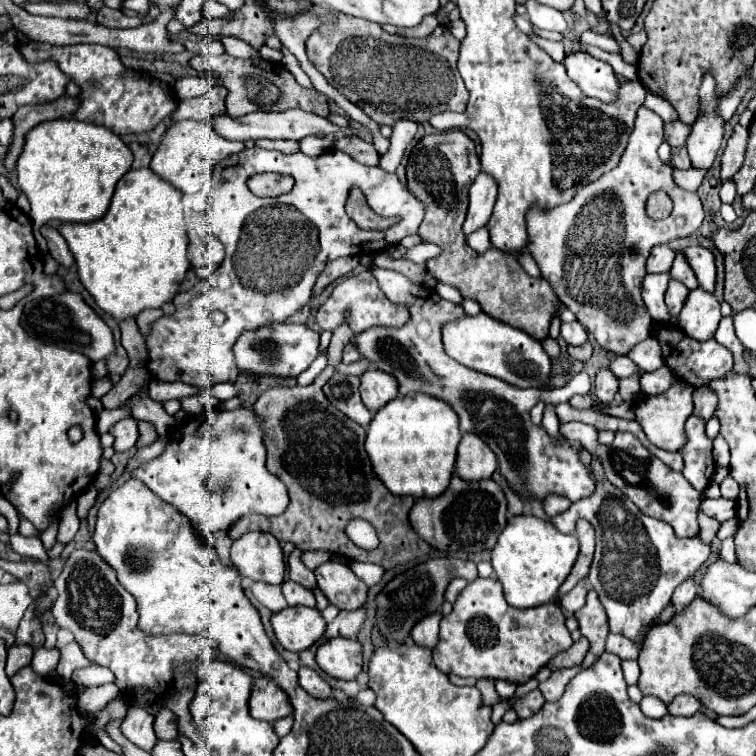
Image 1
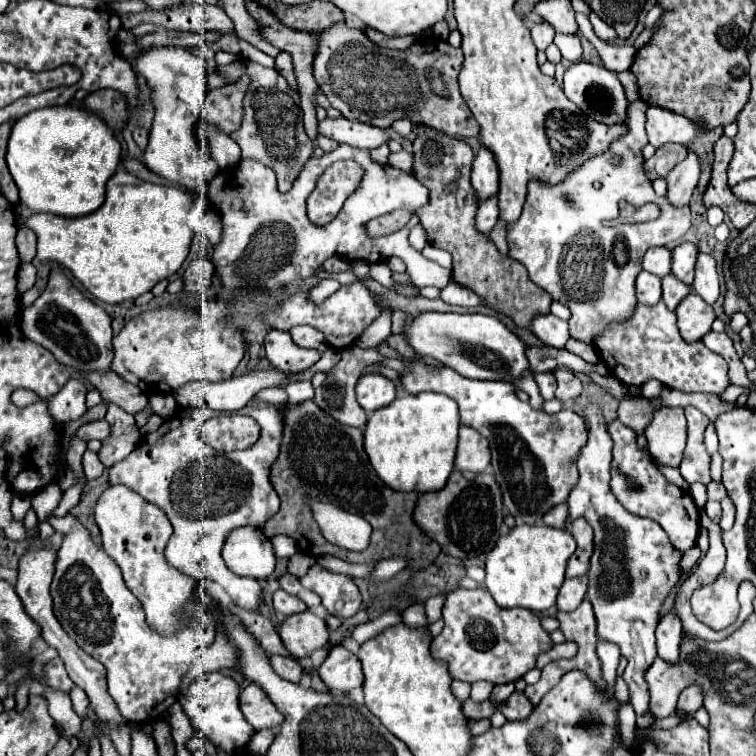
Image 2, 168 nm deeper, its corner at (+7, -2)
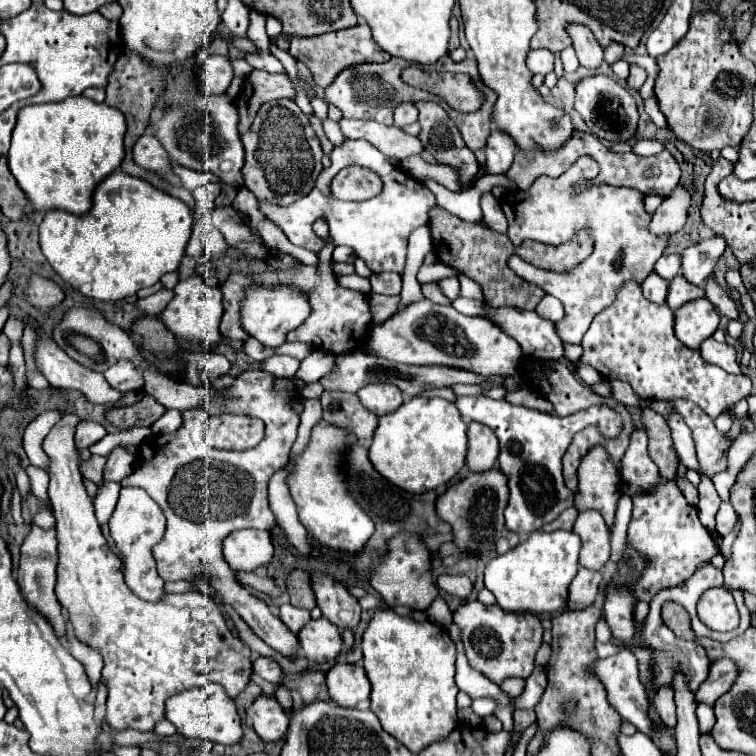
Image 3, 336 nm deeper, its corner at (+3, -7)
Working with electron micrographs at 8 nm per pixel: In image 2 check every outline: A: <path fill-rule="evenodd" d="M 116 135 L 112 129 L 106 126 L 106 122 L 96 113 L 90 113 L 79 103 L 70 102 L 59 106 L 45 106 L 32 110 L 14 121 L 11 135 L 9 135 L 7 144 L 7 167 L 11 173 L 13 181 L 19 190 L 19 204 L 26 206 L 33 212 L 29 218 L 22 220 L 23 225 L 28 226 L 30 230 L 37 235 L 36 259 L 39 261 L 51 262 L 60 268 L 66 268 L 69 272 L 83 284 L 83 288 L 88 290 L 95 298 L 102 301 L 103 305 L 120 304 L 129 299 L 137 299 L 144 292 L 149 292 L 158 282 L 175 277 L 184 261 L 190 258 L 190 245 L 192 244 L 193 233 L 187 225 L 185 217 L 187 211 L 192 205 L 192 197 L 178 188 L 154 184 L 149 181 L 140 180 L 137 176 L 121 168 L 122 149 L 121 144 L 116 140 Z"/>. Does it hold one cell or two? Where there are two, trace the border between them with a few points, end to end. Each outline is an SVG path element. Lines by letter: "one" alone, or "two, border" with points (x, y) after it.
A: two, border (120, 168), (106, 181), (102, 204), (92, 212), (78, 216), (49, 212), (33, 213)

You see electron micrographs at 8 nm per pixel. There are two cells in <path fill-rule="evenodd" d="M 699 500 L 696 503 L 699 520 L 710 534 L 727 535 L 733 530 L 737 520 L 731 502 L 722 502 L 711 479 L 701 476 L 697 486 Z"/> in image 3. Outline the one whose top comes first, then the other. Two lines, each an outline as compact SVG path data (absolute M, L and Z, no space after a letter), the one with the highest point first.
M701 476L700 483L697 486L699 500L696 503L699 520L706 527L710 534L716 534L715 516L722 500L719 497L717 490L713 486L711 479Z
M722 502L715 516L716 533L722 536L727 535L727 533L733 530L736 520L737 514L731 505L731 502Z

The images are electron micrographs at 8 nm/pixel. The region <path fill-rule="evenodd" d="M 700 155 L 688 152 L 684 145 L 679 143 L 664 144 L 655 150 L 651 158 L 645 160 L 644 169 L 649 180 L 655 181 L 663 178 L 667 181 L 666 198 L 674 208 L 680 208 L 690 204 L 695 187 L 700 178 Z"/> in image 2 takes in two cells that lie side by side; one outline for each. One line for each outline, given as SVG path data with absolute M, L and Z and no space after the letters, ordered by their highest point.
M679 143L664 144L655 150L651 158L645 160L644 169L649 180L655 181L658 178L665 178L674 166L687 157L688 151L684 145Z
M688 152L685 160L674 166L668 176L666 198L674 208L690 204L695 187L700 178L700 155Z

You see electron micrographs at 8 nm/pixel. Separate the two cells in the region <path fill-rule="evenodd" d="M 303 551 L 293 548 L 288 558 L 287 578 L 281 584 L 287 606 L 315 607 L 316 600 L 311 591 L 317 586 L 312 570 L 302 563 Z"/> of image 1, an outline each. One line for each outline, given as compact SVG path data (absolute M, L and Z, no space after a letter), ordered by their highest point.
M293 548L288 558L287 577L289 580L298 582L308 589L314 589L317 586L316 577L312 570L302 563L301 556L303 551L299 548Z
M288 577L281 584L282 594L284 595L287 606L306 606L315 607L316 600L311 589L289 580Z

